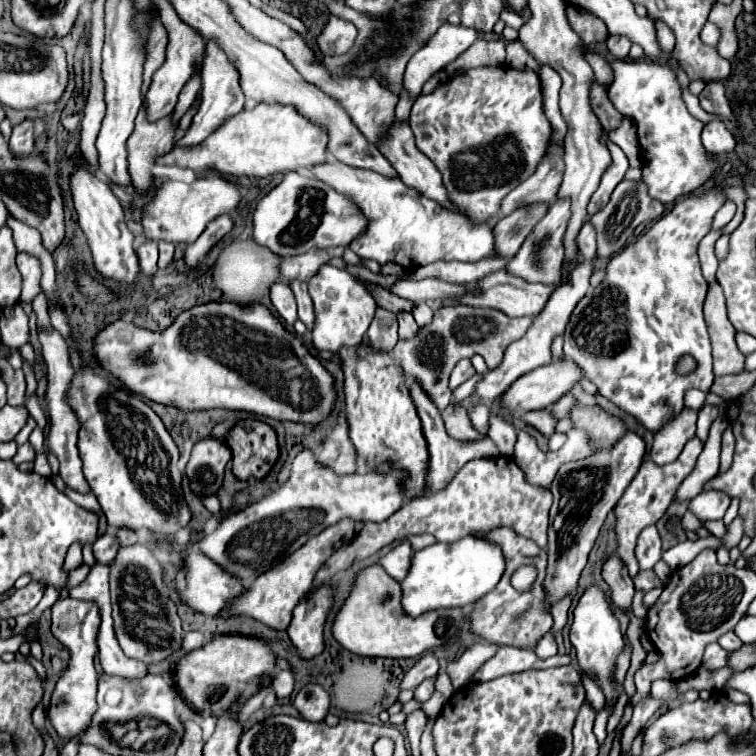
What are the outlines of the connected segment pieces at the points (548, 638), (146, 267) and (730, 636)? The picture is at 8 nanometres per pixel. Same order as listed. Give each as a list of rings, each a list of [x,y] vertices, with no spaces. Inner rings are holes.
[[[547,632],[547,634],[537,642],[535,654],[537,654],[539,658],[549,658],[549,656],[555,656],[555,654],[557,654],[557,644],[555,644],[551,632]]]
[[[147,240],[137,248],[139,264],[141,264],[141,274],[153,276],[157,272],[157,242]]]
[[[727,632],[727,634],[723,634],[721,638],[719,638],[719,644],[725,648],[725,650],[737,650],[737,648],[741,648],[743,646],[743,642],[735,636],[735,632]]]

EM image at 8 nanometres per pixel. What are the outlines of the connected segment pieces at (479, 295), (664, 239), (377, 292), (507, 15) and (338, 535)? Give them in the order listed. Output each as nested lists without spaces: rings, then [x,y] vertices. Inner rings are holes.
[[[505,268],[503,270],[497,270],[497,272],[491,272],[489,276],[483,276],[481,280],[469,284],[469,290],[459,296],[459,298],[453,298],[457,304],[463,304],[463,306],[475,306],[475,308],[495,308],[495,310],[501,310],[505,312],[507,316],[537,316],[537,312],[541,312],[541,308],[545,306],[545,300],[549,300],[551,292],[555,288],[549,288],[545,284],[529,284],[513,274],[509,274]]]
[[[711,186],[707,188],[703,194],[695,194],[695,196],[689,196],[685,200],[679,200],[671,212],[667,212],[663,218],[659,218],[657,222],[653,222],[653,226],[649,230],[645,230],[633,244],[629,244],[627,248],[623,248],[621,254],[615,254],[609,264],[607,264],[607,278],[597,286],[593,288],[589,294],[583,296],[583,300],[575,306],[571,318],[569,318],[569,324],[565,328],[565,334],[563,334],[563,354],[565,358],[573,360],[583,372],[585,376],[597,386],[599,394],[609,398],[615,406],[619,406],[621,410],[625,410],[627,414],[635,416],[643,426],[647,426],[649,430],[657,430],[661,428],[661,424],[665,424],[667,420],[671,420],[681,408],[683,408],[683,394],[689,390],[689,388],[699,388],[703,392],[709,392],[715,376],[713,376],[713,356],[711,356],[711,342],[709,342],[709,334],[707,334],[707,326],[705,326],[705,320],[703,320],[703,300],[705,300],[705,294],[707,294],[707,282],[701,274],[701,266],[699,266],[699,256],[697,256],[697,246],[701,242],[701,238],[711,230],[711,224],[713,224],[713,218],[715,218],[715,212],[727,202],[727,194],[725,194],[725,188],[727,186]],[[683,354],[691,354],[695,360],[697,360],[697,370],[689,376],[679,376],[675,372],[675,360],[681,358]]]
[[[365,284],[369,290],[371,290],[371,294],[375,296],[375,302],[377,302],[377,306],[379,308],[385,308],[385,310],[389,310],[389,312],[393,312],[393,314],[403,314],[403,312],[413,312],[415,310],[415,302],[413,300],[407,300],[407,298],[399,298],[399,296],[395,296],[395,294],[391,294],[389,290],[385,290],[383,286],[379,286],[379,284]]]
[[[505,8],[503,12],[501,12],[501,20],[507,24],[507,26],[511,26],[511,28],[519,28],[519,26],[523,26],[523,18],[517,14],[517,12],[513,12],[513,10],[509,10],[509,8]]]
[[[343,520],[341,524],[333,524],[333,528],[325,528],[325,532],[321,532],[319,536],[315,536],[313,540],[309,540],[309,544],[305,544],[303,548],[299,548],[297,552],[293,552],[293,556],[289,556],[285,560],[285,564],[277,564],[275,568],[271,568],[269,572],[263,572],[257,580],[253,580],[253,584],[237,598],[233,598],[225,610],[221,610],[219,618],[231,618],[237,614],[243,616],[251,616],[263,624],[267,624],[273,630],[287,630],[289,622],[291,622],[291,612],[293,608],[299,604],[301,596],[311,588],[313,576],[319,570],[319,566],[337,550],[341,548],[341,544],[347,544],[359,530],[363,524],[357,524],[353,520]]]

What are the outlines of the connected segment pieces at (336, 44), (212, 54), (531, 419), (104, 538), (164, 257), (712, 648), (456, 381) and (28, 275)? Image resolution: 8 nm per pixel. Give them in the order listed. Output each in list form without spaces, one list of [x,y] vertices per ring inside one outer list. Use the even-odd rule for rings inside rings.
[[[329,16],[325,28],[317,36],[317,48],[321,50],[323,56],[333,56],[333,54],[345,54],[357,36],[357,28],[337,16]]]
[[[213,40],[207,42],[207,54],[205,54],[205,62],[201,68],[201,78],[203,78],[201,106],[199,106],[199,112],[195,114],[193,124],[191,124],[189,132],[185,134],[185,138],[181,138],[177,142],[181,146],[201,144],[213,130],[217,130],[217,126],[221,126],[229,118],[229,114],[241,112],[243,104],[245,104],[245,96],[241,96],[241,88],[237,84],[237,70],[233,68],[233,64],[229,64],[229,60],[225,60],[225,52],[221,52],[217,48],[217,44],[213,44]]]
[[[533,410],[533,412],[527,412],[521,416],[521,420],[529,426],[533,426],[537,432],[541,432],[543,436],[551,436],[553,434],[553,428],[555,428],[555,418],[549,414],[549,410]]]
[[[105,532],[97,538],[97,544],[93,544],[93,554],[97,558],[97,562],[103,562],[103,564],[109,564],[119,552],[119,540],[115,534],[111,532]]]
[[[159,242],[159,268],[167,268],[173,260],[175,246],[171,242]]]
[[[709,644],[703,656],[703,666],[705,668],[721,668],[725,666],[727,660],[727,652],[719,646],[719,644]]]
[[[461,360],[461,362],[456,364],[451,373],[449,387],[451,390],[455,390],[461,382],[469,380],[471,376],[475,376],[475,368],[471,366],[471,360]]]
[[[19,252],[17,254],[17,266],[23,272],[23,294],[21,300],[23,302],[31,302],[33,296],[37,296],[41,292],[39,280],[41,280],[41,260],[33,254],[27,252]]]

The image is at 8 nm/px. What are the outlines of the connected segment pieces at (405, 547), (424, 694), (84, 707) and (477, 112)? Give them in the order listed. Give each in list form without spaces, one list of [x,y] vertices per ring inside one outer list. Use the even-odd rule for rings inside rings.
[[[401,542],[399,546],[395,546],[389,554],[385,554],[379,564],[385,568],[385,572],[389,576],[393,576],[397,582],[401,582],[405,578],[405,572],[409,570],[409,556],[411,556],[411,546],[407,542]]]
[[[429,678],[429,680],[425,680],[415,692],[413,692],[413,700],[417,700],[417,702],[427,702],[431,696],[433,696],[433,678]]]
[[[65,598],[53,604],[51,614],[53,614],[51,632],[61,644],[65,644],[71,650],[71,660],[61,680],[55,686],[51,708],[49,708],[49,718],[57,734],[69,740],[73,736],[83,734],[89,728],[93,714],[97,712],[97,702],[95,702],[97,672],[93,666],[93,658],[97,654],[97,632],[101,624],[101,614],[99,614],[97,604],[87,604],[83,600],[73,600],[73,598]]]
[[[479,66],[451,76],[431,94],[421,94],[413,108],[409,126],[415,134],[417,148],[437,166],[449,200],[457,204],[473,222],[485,222],[497,214],[501,200],[529,178],[547,152],[553,128],[543,112],[539,76],[533,70],[515,70],[509,66]]]

